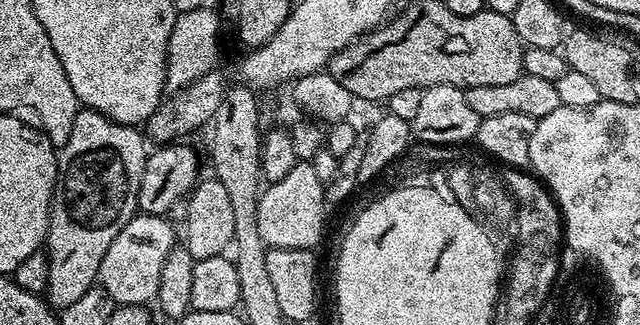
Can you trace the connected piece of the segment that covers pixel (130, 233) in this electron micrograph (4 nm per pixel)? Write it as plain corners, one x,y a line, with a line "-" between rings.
135,214
134,218
128,221
128,225
124,225
120,233
116,233
116,241
108,245
104,261
100,261
98,283
108,293
108,297
112,297
115,305
141,307
157,300
164,261
176,246
174,227
168,220
169,218
161,215

